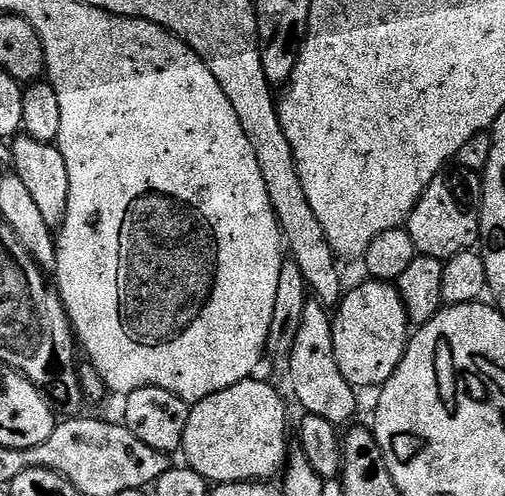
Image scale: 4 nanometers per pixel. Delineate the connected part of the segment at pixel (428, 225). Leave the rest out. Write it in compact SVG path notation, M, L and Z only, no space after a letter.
M458 166L439 172L423 191L423 197L411 211L405 225L413 238L416 253L444 261L462 252L472 251L480 243L479 209L482 203L483 182L480 173L466 172Z

